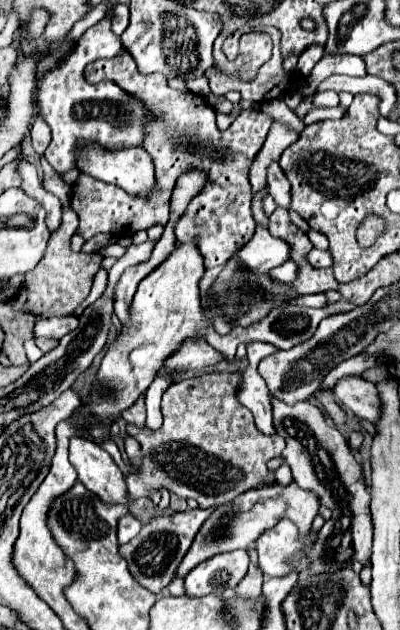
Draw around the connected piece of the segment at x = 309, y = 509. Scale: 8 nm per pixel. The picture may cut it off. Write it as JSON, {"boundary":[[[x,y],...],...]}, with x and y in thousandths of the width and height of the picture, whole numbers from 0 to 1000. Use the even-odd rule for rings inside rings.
{"boundary":[[[680,760],[680,767],[660,767],[655,776],[610,779],[610,786],[595,786],[580,798],[540,805],[535,814],[510,827],[510,833],[490,846],[480,868],[470,871],[470,881],[460,881],[445,900],[445,913],[465,916],[475,903],[485,903],[495,894],[545,878],[620,871],[660,843],[680,840],[705,824],[730,824],[745,833],[745,840],[765,846],[780,837],[780,827],[795,817],[795,808],[800,808],[800,792],[790,792],[780,779],[760,779],[740,773],[735,763],[725,770],[700,770],[690,760]]]}

